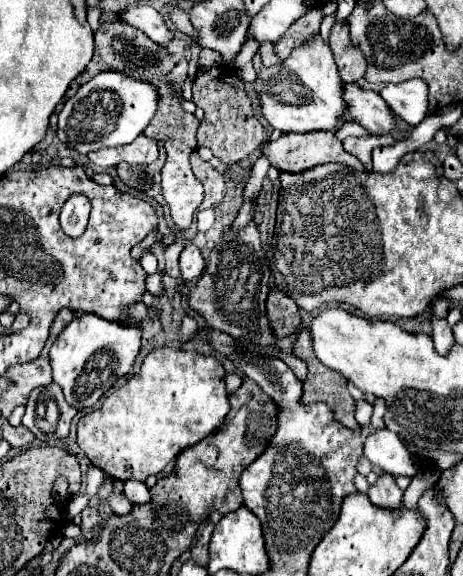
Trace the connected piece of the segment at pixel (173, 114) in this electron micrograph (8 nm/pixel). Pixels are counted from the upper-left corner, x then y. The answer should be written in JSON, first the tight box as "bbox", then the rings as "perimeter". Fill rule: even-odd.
{"bbox":[75,16,203,230],"perimeter":[[[117,16],[117,18],[109,18],[101,22],[101,26],[95,30],[95,56],[89,62],[89,68],[85,68],[85,72],[79,74],[75,82],[85,84],[87,80],[91,80],[93,76],[105,70],[121,72],[121,74],[139,78],[143,82],[149,82],[159,92],[159,108],[155,116],[151,118],[144,134],[158,141],[164,140],[167,162],[161,170],[163,196],[171,208],[171,218],[177,224],[177,228],[179,230],[189,228],[195,212],[199,210],[203,202],[203,184],[199,184],[199,180],[195,178],[189,166],[189,156],[197,148],[195,132],[197,132],[199,120],[181,108],[181,100],[183,100],[181,90],[187,80],[187,58],[183,54],[169,54],[163,46],[155,44],[143,32],[129,26]]]}

